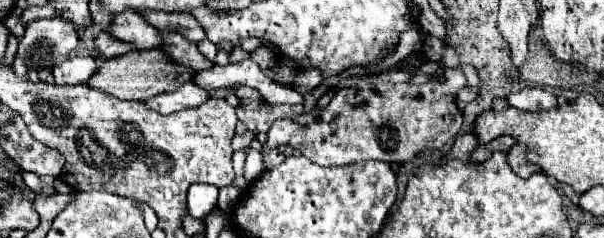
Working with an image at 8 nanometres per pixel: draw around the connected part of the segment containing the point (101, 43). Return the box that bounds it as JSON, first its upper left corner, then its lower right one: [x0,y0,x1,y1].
[96,32,134,58]

